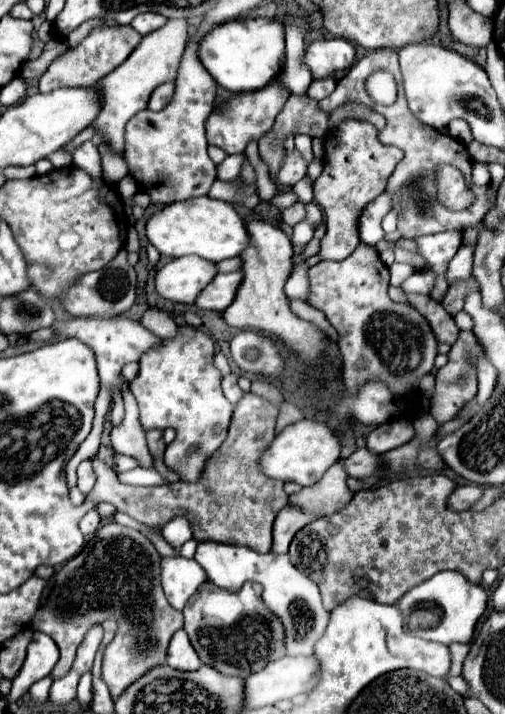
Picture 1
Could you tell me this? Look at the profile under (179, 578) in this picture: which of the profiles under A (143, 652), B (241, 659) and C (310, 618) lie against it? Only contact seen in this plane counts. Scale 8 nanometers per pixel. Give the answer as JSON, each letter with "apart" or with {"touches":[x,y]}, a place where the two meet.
{"A":{"touches":[163,590]},"B":{"touches":[194,594]},"C":{"touches":[202,568]}}

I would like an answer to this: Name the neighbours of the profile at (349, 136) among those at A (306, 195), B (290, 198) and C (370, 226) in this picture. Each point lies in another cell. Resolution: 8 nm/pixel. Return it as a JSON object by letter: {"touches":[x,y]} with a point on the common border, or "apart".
{"A":{"touches":[313,190]},"B":"apart","C":{"touches":[363,212]}}

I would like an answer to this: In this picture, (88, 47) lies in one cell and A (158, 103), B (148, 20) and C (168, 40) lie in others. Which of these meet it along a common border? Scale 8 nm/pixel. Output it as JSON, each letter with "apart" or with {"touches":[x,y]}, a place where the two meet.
{"A":"apart","B":{"touches":[135,30]},"C":{"touches":[122,63]}}

